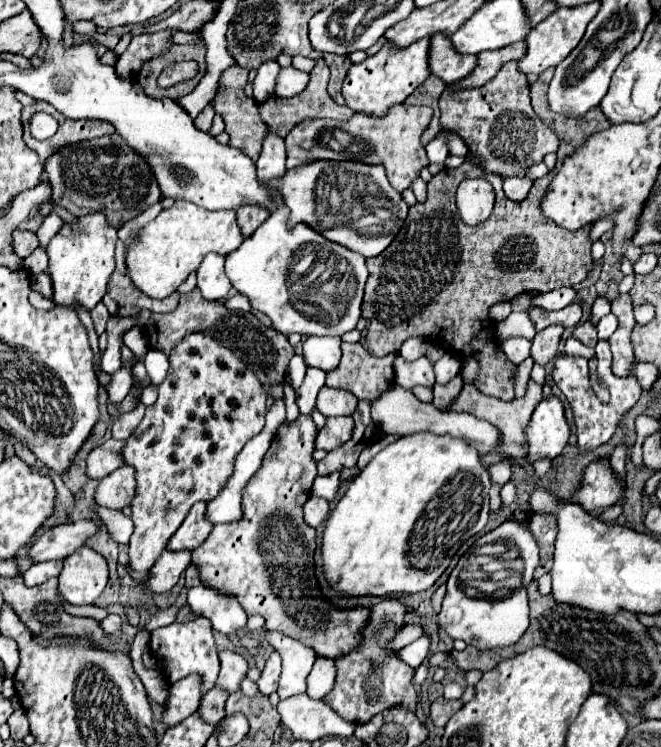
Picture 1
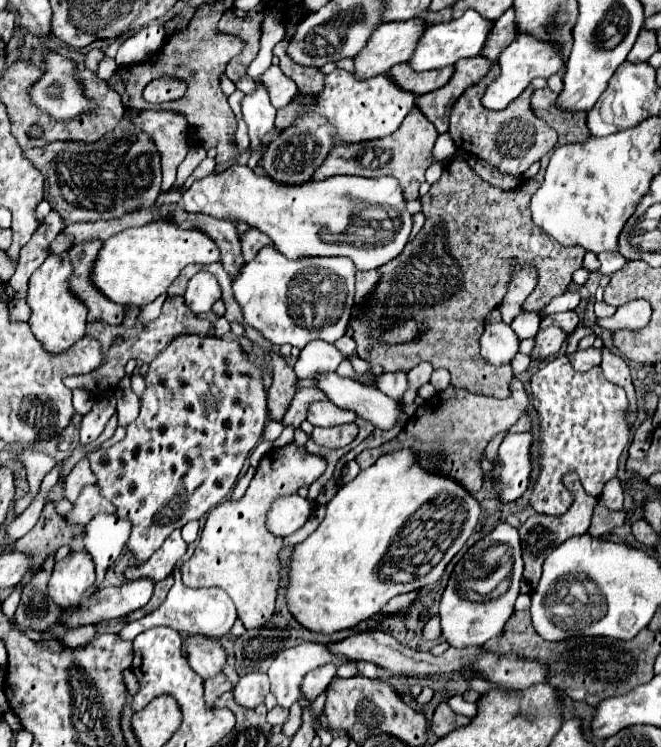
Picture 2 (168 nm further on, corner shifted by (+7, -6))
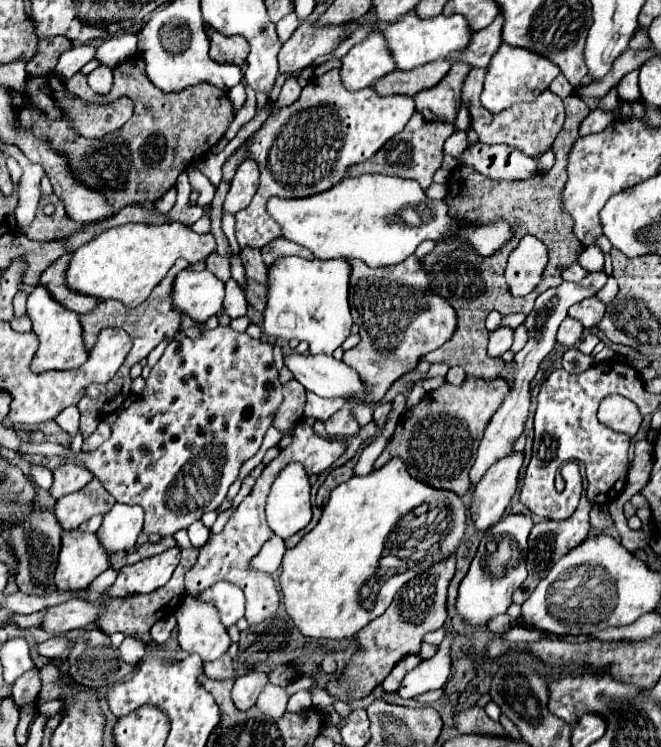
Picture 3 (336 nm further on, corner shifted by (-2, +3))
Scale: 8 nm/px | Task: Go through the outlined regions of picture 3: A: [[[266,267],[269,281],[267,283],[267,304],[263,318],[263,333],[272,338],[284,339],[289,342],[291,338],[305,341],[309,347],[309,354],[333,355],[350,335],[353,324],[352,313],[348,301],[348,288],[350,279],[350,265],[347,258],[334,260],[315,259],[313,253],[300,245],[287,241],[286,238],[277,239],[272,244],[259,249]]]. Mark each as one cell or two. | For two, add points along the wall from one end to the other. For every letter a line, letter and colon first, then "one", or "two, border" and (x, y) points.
A: two, border (314, 259), (306, 259), (295, 255), (285, 256), (268, 268)

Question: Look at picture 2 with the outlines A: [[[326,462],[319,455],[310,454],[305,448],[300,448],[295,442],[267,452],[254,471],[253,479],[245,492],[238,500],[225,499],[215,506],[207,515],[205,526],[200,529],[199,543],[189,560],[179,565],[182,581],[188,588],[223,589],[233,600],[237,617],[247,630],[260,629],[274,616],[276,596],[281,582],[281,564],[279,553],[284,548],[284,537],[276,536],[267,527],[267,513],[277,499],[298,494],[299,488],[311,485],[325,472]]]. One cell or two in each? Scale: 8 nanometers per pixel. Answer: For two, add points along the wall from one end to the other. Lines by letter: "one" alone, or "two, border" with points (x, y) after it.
A: one

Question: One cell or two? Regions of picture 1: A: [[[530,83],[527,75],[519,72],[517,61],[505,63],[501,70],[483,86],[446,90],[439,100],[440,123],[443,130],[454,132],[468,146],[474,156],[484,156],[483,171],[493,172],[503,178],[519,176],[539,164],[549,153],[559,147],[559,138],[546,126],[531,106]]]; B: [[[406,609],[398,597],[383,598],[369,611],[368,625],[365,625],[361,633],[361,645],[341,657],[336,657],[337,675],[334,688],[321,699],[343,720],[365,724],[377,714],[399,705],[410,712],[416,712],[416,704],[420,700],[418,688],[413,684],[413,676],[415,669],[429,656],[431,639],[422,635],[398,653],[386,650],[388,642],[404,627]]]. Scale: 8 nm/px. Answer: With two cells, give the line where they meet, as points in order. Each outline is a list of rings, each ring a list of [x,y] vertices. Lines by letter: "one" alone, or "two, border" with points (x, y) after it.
A: one
B: two, border (397, 653), (396, 656), (398, 658), (414, 669)

